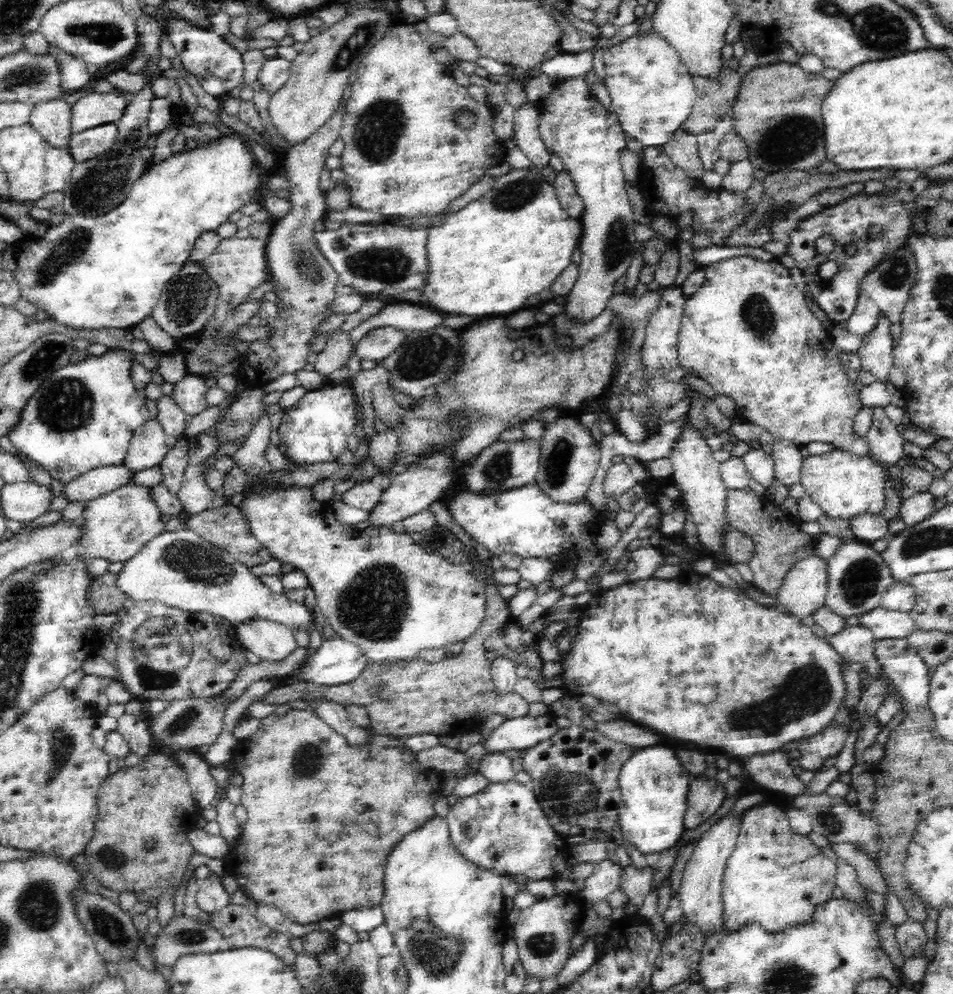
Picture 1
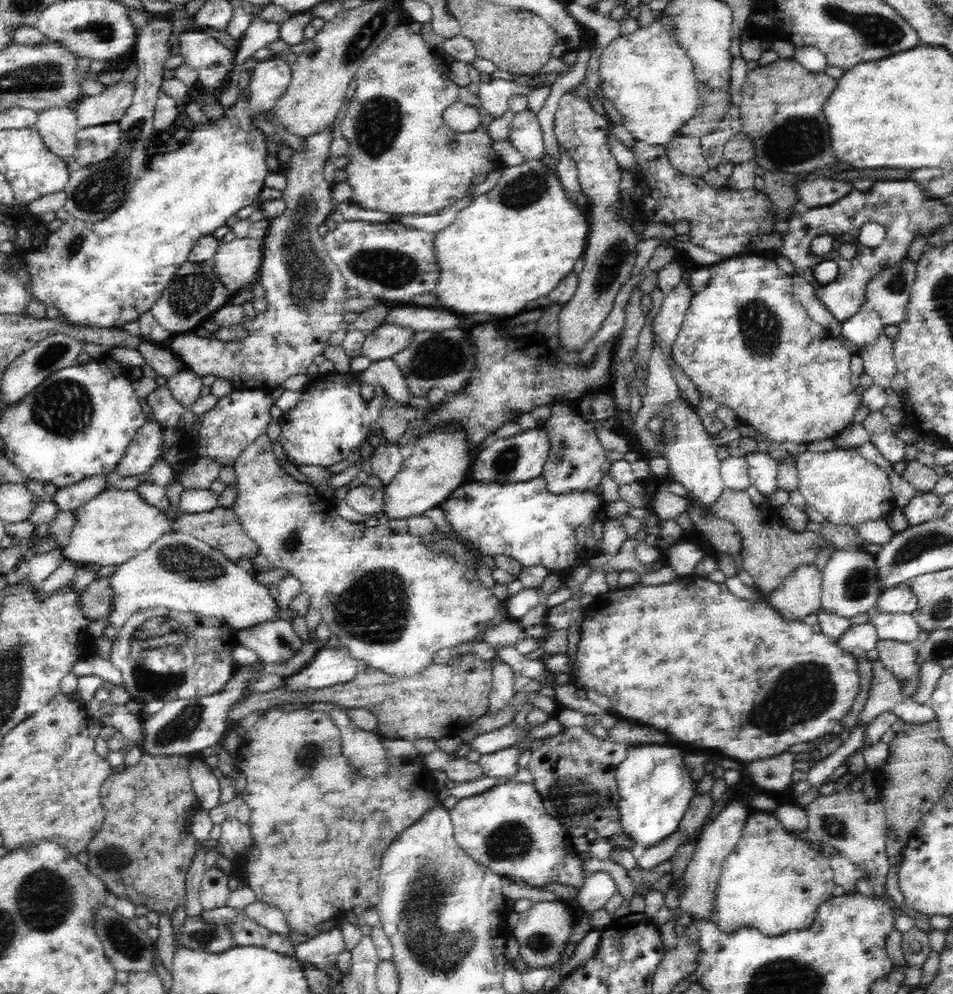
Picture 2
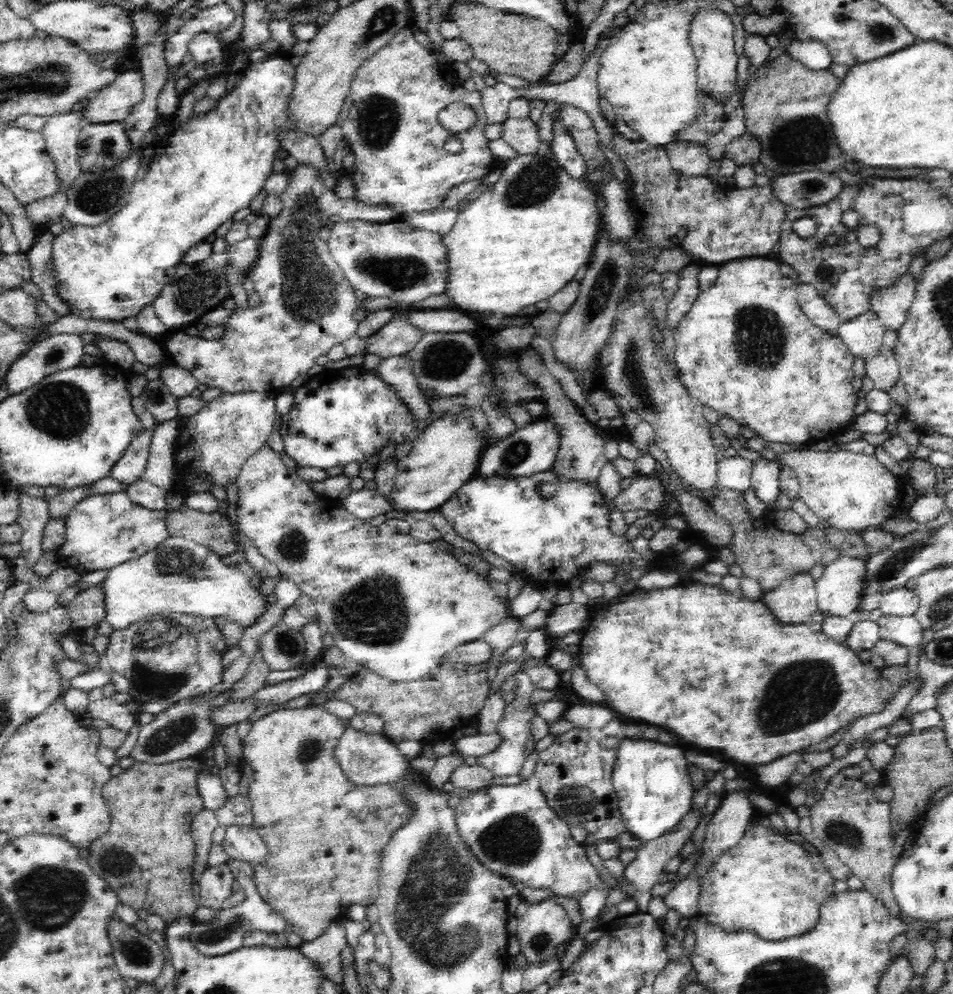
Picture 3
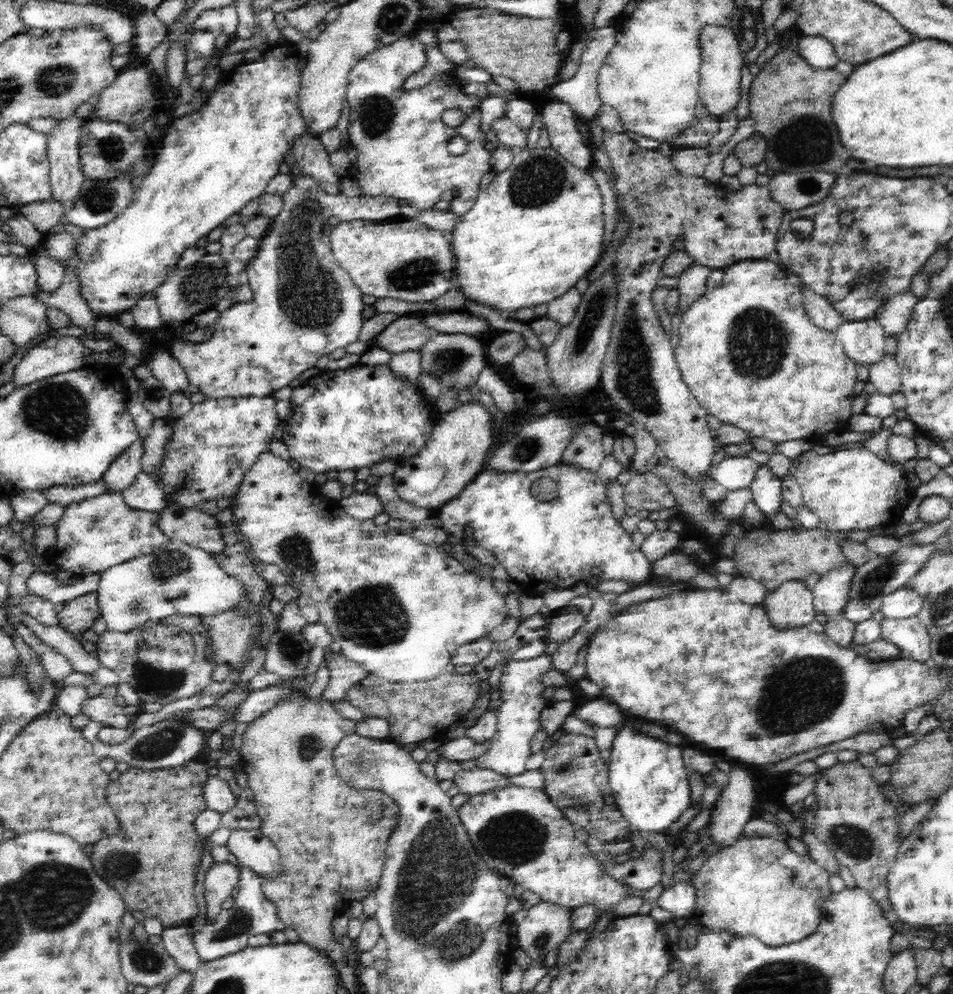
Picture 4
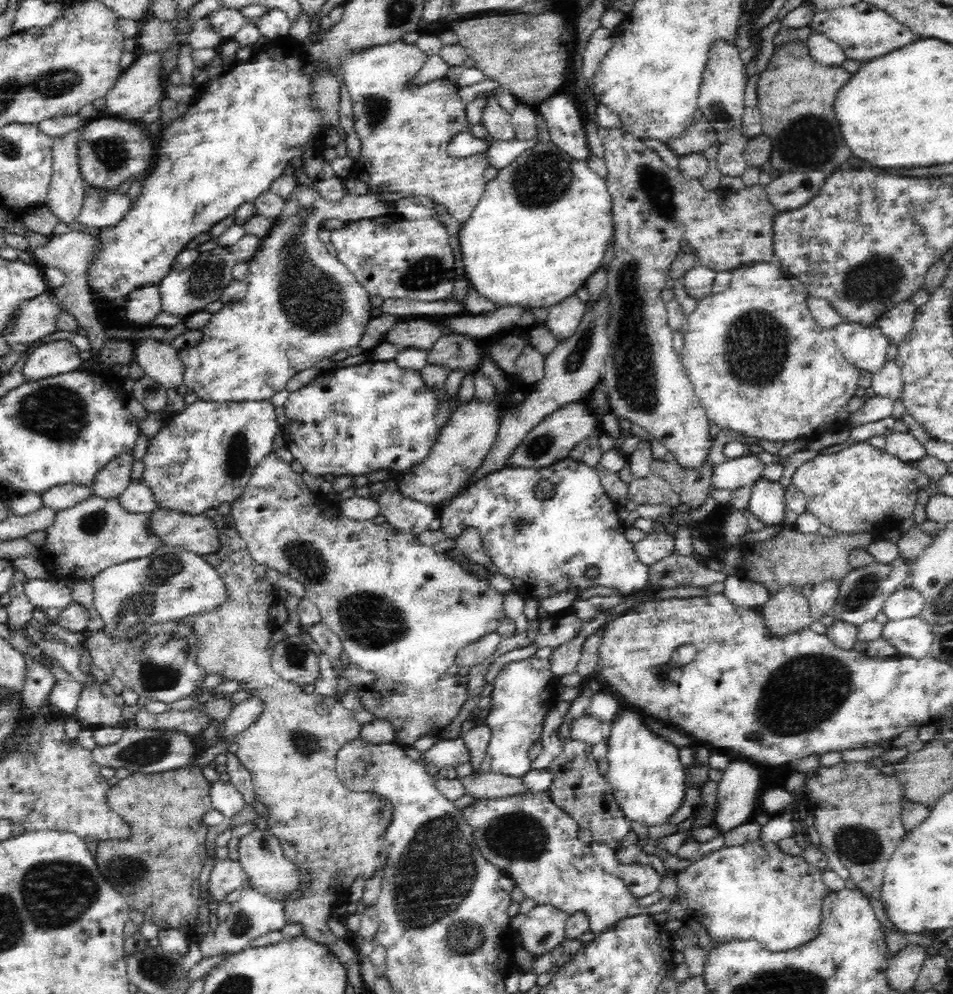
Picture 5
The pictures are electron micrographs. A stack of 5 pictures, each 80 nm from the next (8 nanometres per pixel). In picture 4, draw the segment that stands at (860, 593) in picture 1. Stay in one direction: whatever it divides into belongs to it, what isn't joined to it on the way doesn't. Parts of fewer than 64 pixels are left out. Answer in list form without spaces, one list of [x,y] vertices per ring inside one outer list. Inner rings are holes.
[[[854,564],[832,568],[818,580],[813,591],[815,611],[825,614],[829,620],[843,614],[844,605],[850,594],[850,582],[856,574]]]

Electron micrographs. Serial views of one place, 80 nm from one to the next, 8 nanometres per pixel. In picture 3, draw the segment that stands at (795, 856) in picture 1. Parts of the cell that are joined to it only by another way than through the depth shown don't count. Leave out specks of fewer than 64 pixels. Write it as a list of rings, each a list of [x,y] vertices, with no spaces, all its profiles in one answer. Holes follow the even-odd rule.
[[[750,826],[739,843],[720,856],[712,870],[700,880],[698,914],[725,931],[754,931],[762,939],[784,939],[804,934],[816,926],[820,907],[833,895],[835,878],[826,870],[820,855],[805,851],[764,826]]]

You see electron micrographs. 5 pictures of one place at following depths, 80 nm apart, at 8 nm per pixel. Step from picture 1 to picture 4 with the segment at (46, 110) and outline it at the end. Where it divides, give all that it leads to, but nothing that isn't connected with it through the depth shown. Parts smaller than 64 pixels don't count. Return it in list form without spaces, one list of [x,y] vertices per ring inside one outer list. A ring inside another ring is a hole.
[[[72,115],[69,118],[58,120],[57,124],[46,132],[48,137],[47,153],[51,169],[51,198],[59,200],[63,204],[64,213],[66,213],[68,208],[72,208],[72,204],[78,200],[82,184],[85,180],[81,170],[79,155],[81,128],[84,122],[84,118],[81,119],[76,115]]]

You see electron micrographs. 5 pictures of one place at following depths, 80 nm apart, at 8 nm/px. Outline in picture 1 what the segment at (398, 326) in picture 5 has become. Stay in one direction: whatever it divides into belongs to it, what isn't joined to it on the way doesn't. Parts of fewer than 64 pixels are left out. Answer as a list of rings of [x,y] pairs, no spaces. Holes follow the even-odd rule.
[[[393,326],[375,328],[368,332],[364,338],[360,338],[360,342],[356,346],[356,354],[360,357],[360,360],[380,362],[404,344],[406,334],[407,331],[398,330]]]

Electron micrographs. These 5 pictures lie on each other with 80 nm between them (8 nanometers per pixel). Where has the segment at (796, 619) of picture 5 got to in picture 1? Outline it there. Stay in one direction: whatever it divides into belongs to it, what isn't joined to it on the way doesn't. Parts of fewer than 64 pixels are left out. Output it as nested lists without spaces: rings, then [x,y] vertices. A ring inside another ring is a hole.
[[[809,554],[788,571],[775,595],[777,608],[801,619],[825,605],[828,576],[824,560]]]

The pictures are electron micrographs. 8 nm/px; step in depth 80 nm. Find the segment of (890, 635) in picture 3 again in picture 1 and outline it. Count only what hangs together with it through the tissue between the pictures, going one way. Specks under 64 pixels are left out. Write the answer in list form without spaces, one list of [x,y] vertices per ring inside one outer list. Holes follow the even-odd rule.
[[[878,606],[860,614],[859,624],[872,629],[874,637],[878,640],[888,638],[906,638],[908,634],[917,630],[916,623],[909,613],[890,611]]]

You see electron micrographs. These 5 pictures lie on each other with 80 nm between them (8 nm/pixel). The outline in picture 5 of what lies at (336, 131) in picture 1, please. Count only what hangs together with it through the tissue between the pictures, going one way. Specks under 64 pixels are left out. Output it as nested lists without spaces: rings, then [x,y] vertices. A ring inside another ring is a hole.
[[[304,184],[296,186],[296,190],[285,199],[284,208],[281,210],[280,216],[274,220],[269,233],[262,238],[258,252],[247,262],[248,274],[245,276],[247,282],[247,291],[242,300],[235,303],[225,303],[219,312],[213,314],[210,322],[201,327],[201,341],[192,347],[182,347],[177,350],[177,356],[181,360],[183,366],[183,385],[189,391],[193,391],[197,398],[203,401],[210,402],[240,402],[242,399],[271,399],[276,392],[286,388],[286,382],[297,372],[312,368],[316,362],[330,359],[340,350],[350,350],[354,346],[359,346],[360,339],[364,334],[366,324],[372,319],[371,311],[373,310],[370,303],[371,294],[360,285],[356,277],[345,268],[338,260],[338,257],[330,255],[326,245],[318,239],[318,231],[323,228],[324,220],[330,218],[339,218],[344,222],[356,222],[362,219],[373,219],[376,217],[384,217],[388,220],[395,216],[395,202],[391,199],[382,199],[377,194],[354,195],[347,197],[340,202],[328,202],[318,194],[317,188],[313,185],[306,186]]]

